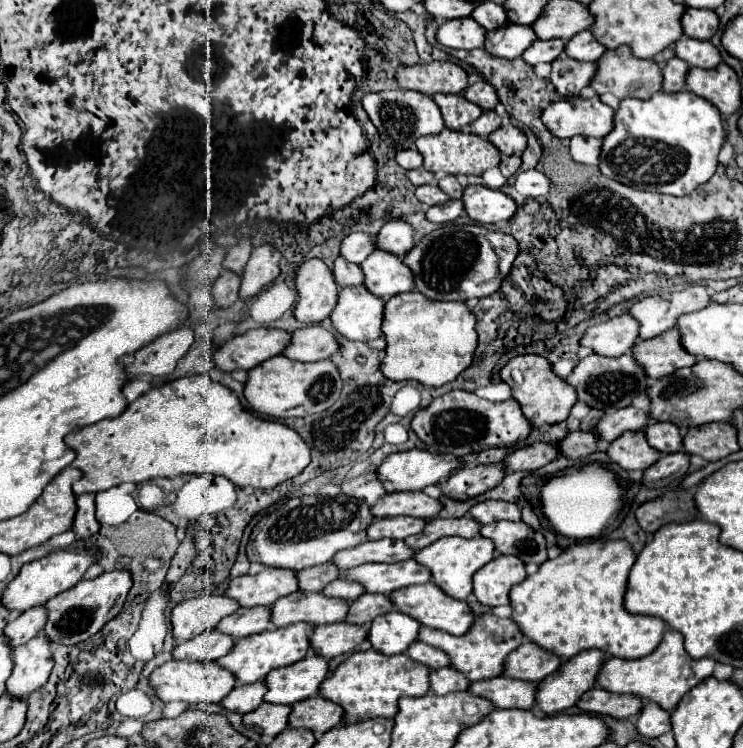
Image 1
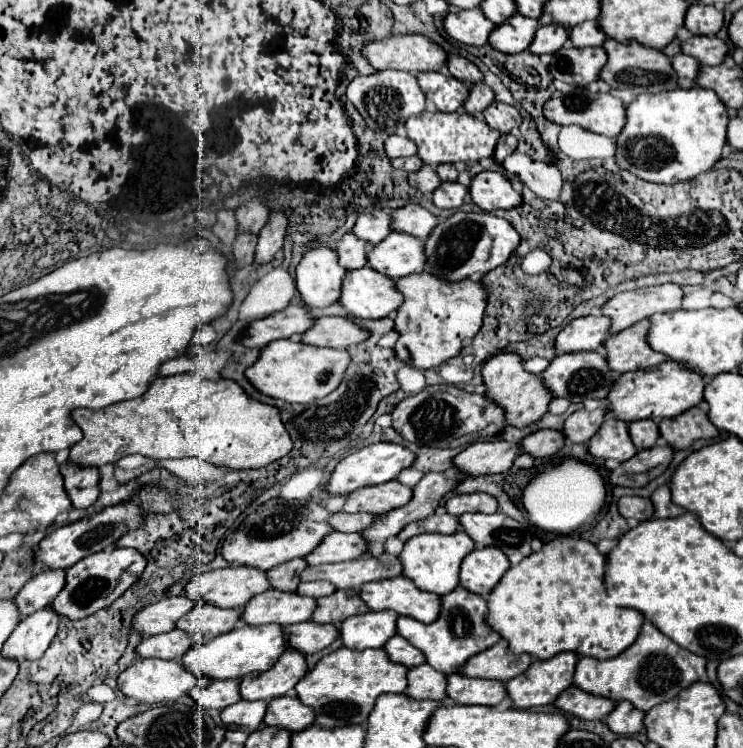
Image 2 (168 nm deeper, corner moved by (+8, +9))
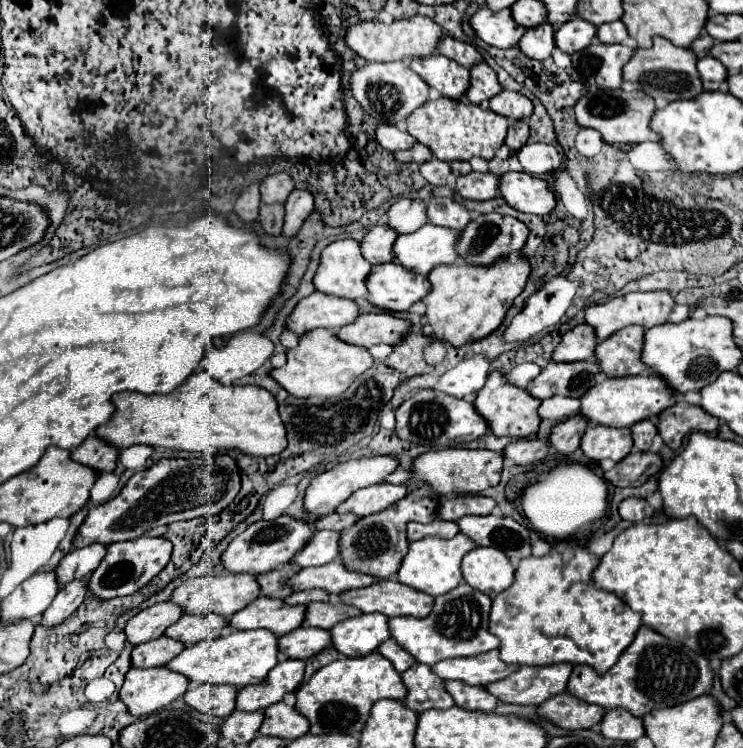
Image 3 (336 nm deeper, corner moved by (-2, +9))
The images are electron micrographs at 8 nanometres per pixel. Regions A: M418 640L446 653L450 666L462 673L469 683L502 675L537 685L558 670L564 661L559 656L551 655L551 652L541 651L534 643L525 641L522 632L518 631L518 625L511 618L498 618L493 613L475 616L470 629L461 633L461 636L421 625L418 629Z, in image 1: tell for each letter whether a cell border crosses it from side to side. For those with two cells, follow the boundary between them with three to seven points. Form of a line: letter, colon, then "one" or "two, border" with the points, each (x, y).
A: two, border (524, 641), (505, 658), (501, 674)

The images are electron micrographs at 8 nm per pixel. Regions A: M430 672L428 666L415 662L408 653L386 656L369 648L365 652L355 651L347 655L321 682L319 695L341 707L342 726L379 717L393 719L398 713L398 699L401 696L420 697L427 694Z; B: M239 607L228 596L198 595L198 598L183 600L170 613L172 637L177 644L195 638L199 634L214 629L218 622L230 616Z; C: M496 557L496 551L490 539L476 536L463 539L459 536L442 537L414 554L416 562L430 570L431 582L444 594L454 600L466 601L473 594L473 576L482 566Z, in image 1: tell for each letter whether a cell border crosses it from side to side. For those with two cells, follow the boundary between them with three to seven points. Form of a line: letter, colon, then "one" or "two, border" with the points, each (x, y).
A: one
B: one
C: one

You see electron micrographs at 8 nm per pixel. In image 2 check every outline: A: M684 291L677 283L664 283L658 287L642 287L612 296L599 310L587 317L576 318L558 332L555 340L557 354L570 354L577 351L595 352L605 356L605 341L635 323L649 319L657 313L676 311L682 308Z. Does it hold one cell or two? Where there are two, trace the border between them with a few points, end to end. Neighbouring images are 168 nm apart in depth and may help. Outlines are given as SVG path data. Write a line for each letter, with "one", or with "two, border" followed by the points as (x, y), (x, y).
A: two, border (598, 312), (605, 314), (610, 319), (610, 334)

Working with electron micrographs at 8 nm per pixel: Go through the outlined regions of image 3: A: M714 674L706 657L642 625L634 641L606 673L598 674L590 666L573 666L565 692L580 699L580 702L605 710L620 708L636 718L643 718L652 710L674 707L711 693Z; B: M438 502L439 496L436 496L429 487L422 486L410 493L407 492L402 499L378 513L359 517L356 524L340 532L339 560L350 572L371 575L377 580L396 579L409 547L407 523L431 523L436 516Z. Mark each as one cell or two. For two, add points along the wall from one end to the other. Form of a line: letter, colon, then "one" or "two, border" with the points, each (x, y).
A: one
B: one

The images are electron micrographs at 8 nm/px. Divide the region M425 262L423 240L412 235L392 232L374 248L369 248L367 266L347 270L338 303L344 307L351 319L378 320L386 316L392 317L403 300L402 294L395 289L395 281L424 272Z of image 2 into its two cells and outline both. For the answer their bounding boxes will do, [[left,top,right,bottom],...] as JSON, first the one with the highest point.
[[367,233,425,282],[338,266,402,320]]

